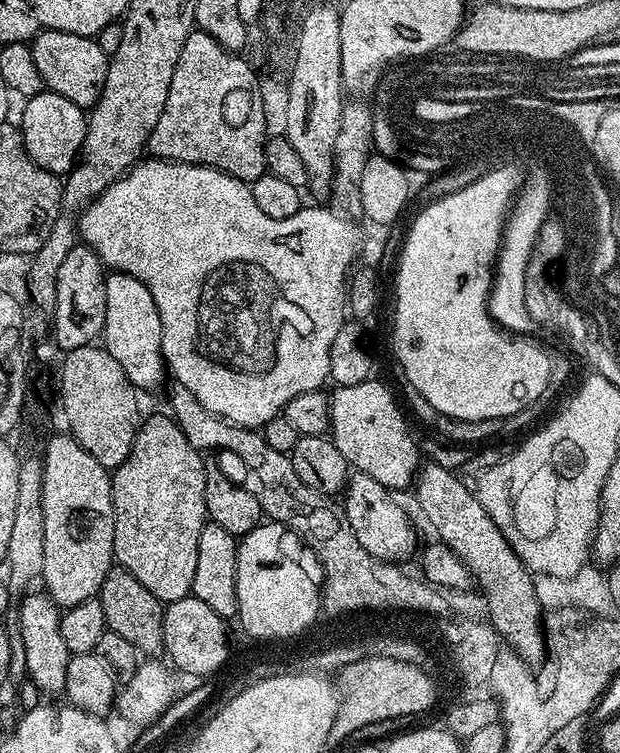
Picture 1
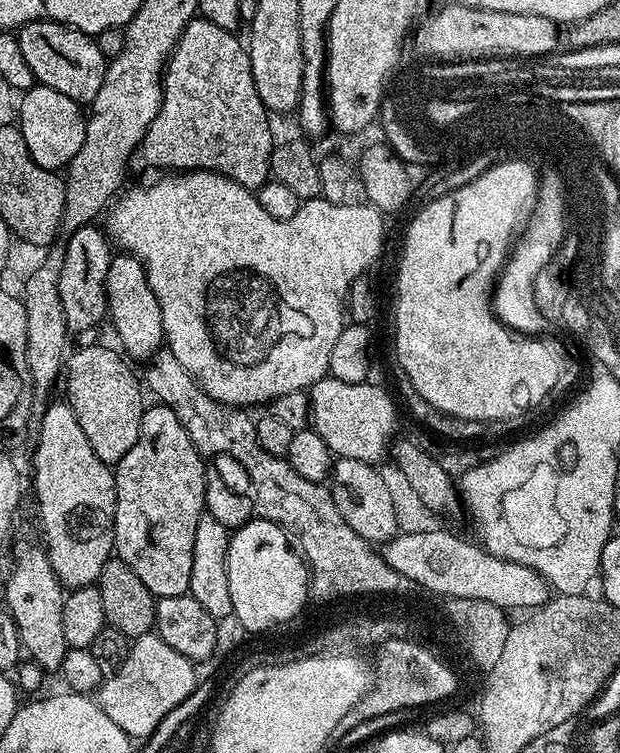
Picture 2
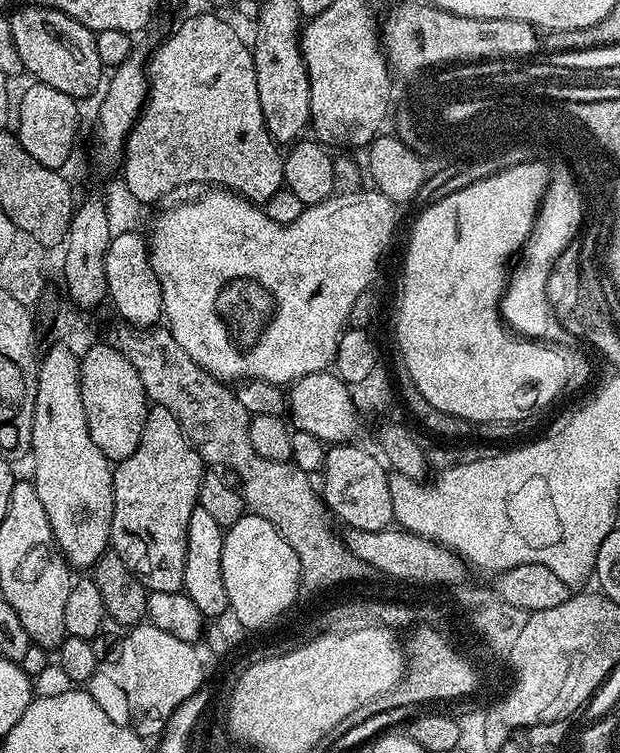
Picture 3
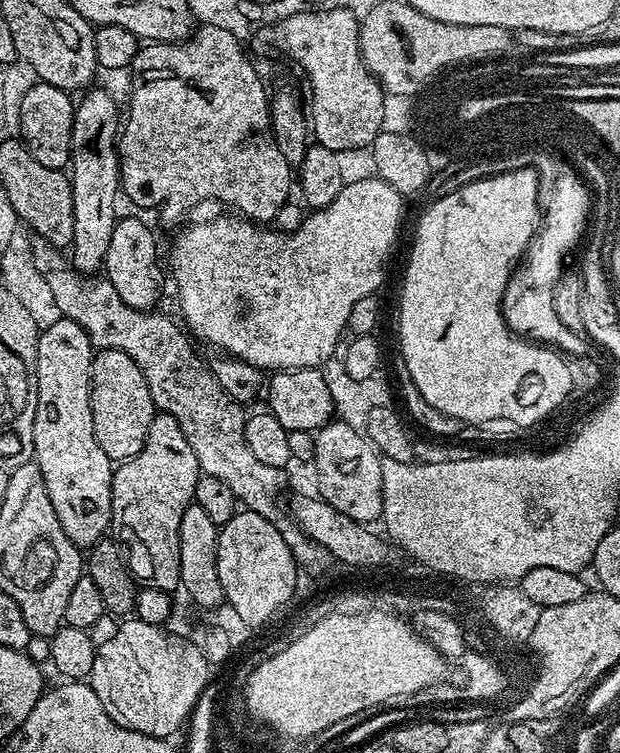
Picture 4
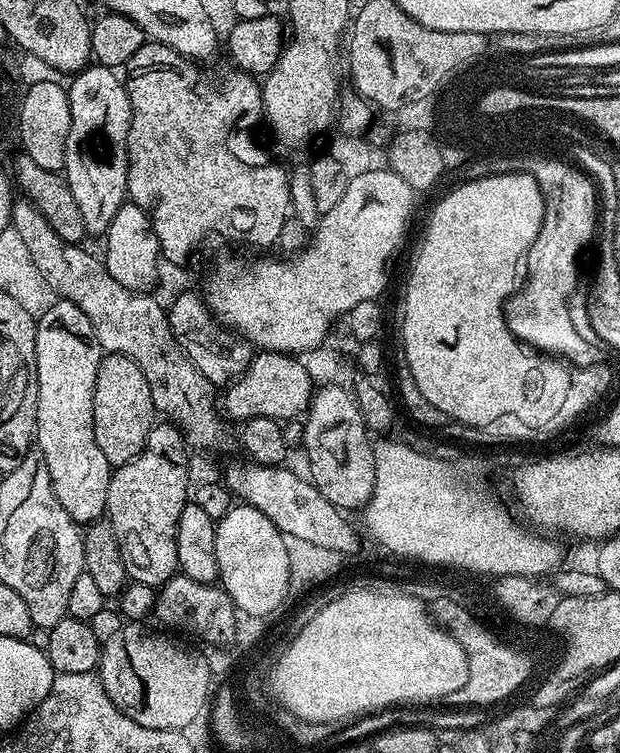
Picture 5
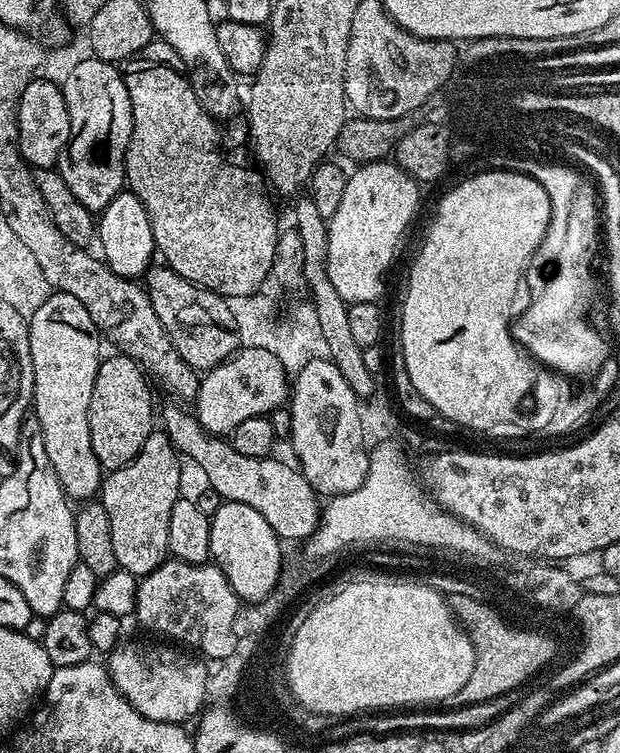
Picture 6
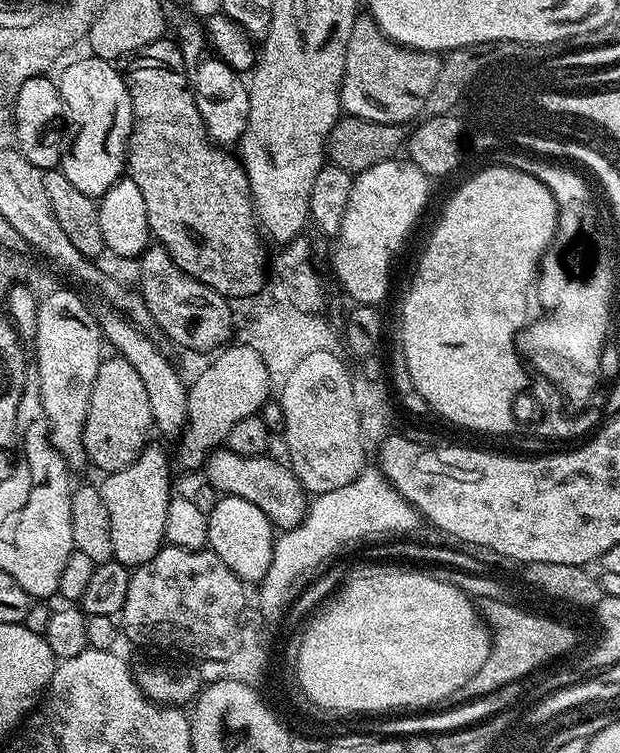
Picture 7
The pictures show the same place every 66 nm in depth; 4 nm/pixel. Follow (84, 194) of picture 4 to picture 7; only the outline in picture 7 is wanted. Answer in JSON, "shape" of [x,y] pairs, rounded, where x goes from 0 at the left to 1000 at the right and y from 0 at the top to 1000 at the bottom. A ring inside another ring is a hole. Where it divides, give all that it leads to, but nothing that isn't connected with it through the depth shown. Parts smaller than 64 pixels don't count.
{"shape":[[[137,72],[103,88],[94,110],[113,166],[113,185],[94,223],[132,258],[160,263],[202,232],[206,186],[213,181],[213,131],[195,92],[185,84]]]}

